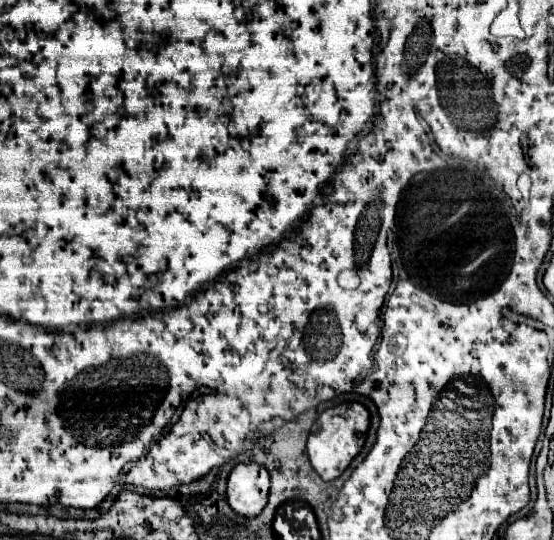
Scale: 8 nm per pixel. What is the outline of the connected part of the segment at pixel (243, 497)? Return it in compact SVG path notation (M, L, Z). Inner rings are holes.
M239 463L233 467L227 483L227 501L235 513L255 517L267 503L269 471L259 463Z

